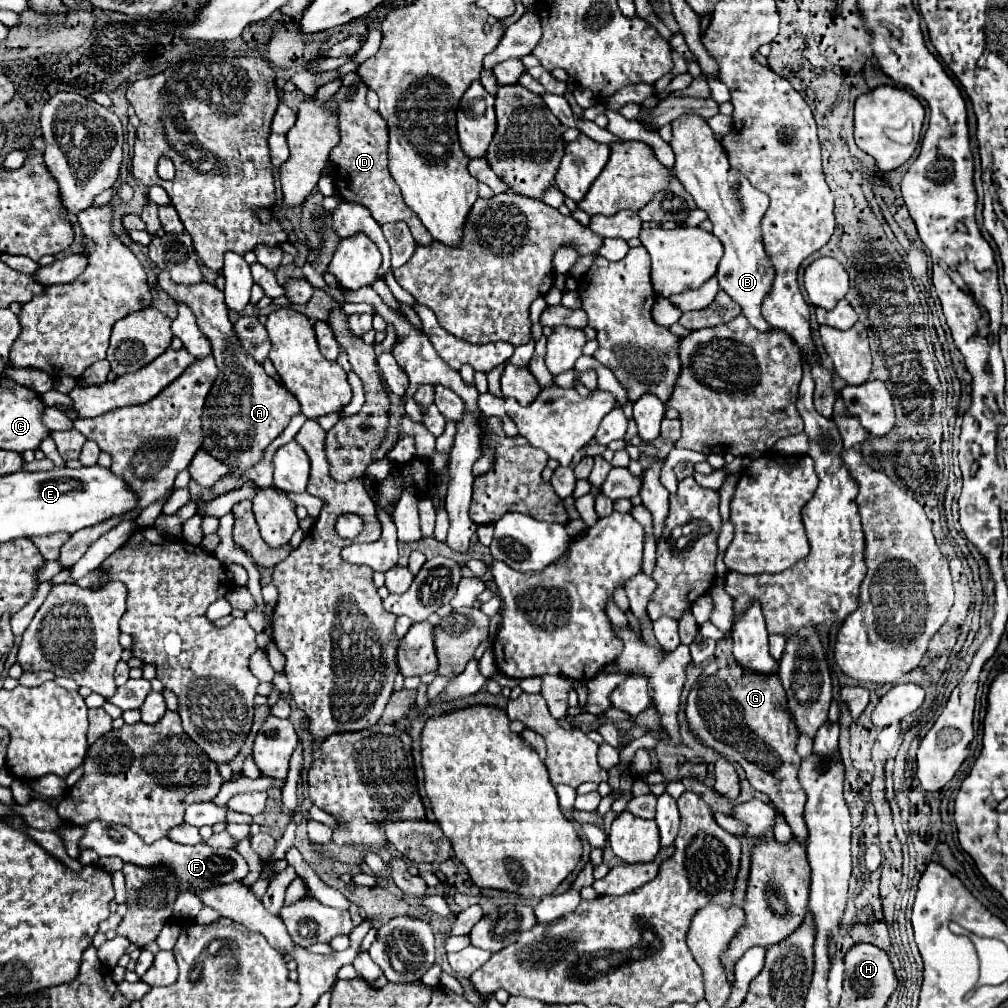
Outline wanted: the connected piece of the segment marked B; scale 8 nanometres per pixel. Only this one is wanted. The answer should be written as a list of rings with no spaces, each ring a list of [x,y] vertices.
[[[680,115],[672,121],[670,147],[676,155],[676,177],[694,197],[698,209],[708,213],[714,235],[724,245],[724,255],[716,273],[720,287],[742,307],[742,313],[752,327],[758,331],[772,331],[772,325],[760,313],[762,301],[774,281],[774,267],[764,251],[760,231],[760,219],[768,209],[768,195],[756,191],[740,171],[730,167],[722,145],[714,139],[708,123],[698,115]]]

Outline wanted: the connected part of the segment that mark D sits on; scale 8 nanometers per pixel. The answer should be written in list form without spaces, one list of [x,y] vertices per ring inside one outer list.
[[[348,73],[342,77],[344,85],[336,93],[336,99],[340,99],[340,143],[330,151],[330,161],[334,163],[336,175],[334,185],[338,189],[338,195],[344,201],[360,203],[374,213],[374,219],[384,223],[396,223],[404,221],[418,245],[430,245],[434,239],[424,231],[424,225],[412,211],[408,211],[408,205],[404,203],[400,195],[400,187],[396,187],[396,181],[392,179],[388,171],[388,125],[382,119],[380,113],[372,111],[366,103],[366,85],[358,81],[354,73]]]

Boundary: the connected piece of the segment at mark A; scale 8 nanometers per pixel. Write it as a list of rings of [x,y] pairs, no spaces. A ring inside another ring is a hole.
[[[168,271],[158,275],[158,285],[172,297],[176,303],[184,303],[196,315],[197,324],[212,343],[213,356],[219,369],[218,379],[206,399],[202,425],[204,425],[204,445],[202,449],[210,455],[224,459],[224,463],[232,463],[236,473],[224,477],[214,487],[214,495],[228,493],[238,477],[252,465],[262,459],[264,449],[274,441],[290,423],[292,415],[300,411],[300,403],[294,399],[286,387],[278,385],[270,375],[264,373],[262,365],[258,365],[242,347],[229,320],[228,307],[224,303],[224,293],[208,283],[182,285],[172,283]],[[234,349],[234,351],[232,351]]]

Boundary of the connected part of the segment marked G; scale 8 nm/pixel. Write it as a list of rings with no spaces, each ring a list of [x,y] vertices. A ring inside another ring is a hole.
[[[736,665],[702,677],[688,695],[686,717],[692,731],[704,745],[716,749],[726,759],[736,761],[744,769],[748,783],[756,791],[762,791],[772,799],[776,809],[780,809],[780,813],[792,827],[794,837],[804,845],[808,833],[802,819],[806,795],[798,783],[800,755],[796,753],[796,741],[800,731],[788,711],[786,691],[778,675],[760,675]]]

